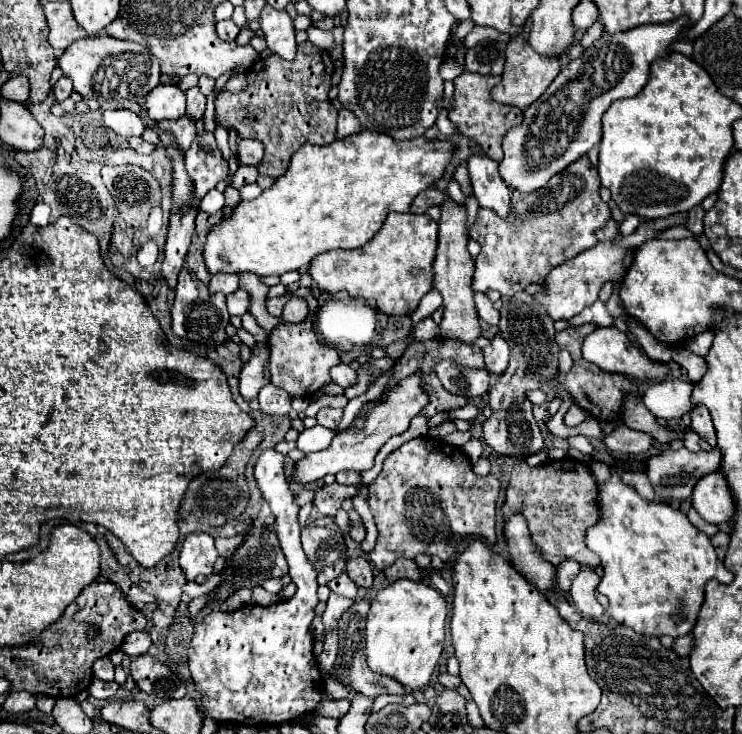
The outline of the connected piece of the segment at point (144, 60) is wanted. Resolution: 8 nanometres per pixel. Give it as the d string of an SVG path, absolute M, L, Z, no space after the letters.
M108 35L84 37L74 41L58 59L58 67L64 71L68 79L74 83L74 91L78 91L84 99L96 99L100 109L134 109L142 107L142 101L150 89L154 89L160 81L160 65L158 59L142 45L132 41L120 41Z

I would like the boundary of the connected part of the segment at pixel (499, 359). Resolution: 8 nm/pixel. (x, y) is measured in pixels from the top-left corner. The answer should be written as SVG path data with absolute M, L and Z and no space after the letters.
M494 335L490 339L490 345L484 347L484 361L486 361L486 369L490 373L504 373L506 365L508 365L508 343L502 341L500 335Z

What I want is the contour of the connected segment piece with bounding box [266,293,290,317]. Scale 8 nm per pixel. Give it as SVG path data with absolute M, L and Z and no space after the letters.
M286 293L286 295L282 295L282 297L272 297L272 299L268 299L268 301L266 301L268 313L274 315L274 317L280 317L280 311L282 311L282 307L284 307L284 303L286 303L288 299L290 299L290 293Z

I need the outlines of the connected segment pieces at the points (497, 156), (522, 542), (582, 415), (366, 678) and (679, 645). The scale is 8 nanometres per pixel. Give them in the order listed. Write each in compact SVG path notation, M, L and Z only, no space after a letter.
M464 71L460 77L454 79L454 107L448 113L448 119L458 127L458 131L472 141L480 145L480 149L494 161L502 161L502 139L506 131L514 125L522 123L522 111L512 107L512 105L500 105L492 101L490 89L498 83L498 77L492 75L480 75L480 73L470 73Z
M514 515L506 521L504 535L506 535L506 543L510 547L512 565L540 591L548 591L548 589L556 591L556 587L554 587L556 567L546 565L546 561L542 561L542 557L538 557L538 549L534 549L534 543L530 541L526 521L522 515Z
M572 405L570 411L568 411L566 417L564 417L564 423L566 423L568 427L576 427L576 425L580 425L580 423L586 421L586 419L588 419L588 413L586 413L584 409L580 409L578 405Z
M362 599L362 601L354 601L354 605L344 611L344 615L340 617L338 629L340 629L340 651L338 651L338 659L334 665L334 673L336 679L350 687L354 693L360 693L364 697L378 697L382 693L388 695L406 695L406 689L402 689L402 685L398 685L398 681L390 681L388 677L378 677L378 673L370 671L370 667L366 665L366 657L364 657L364 623L366 623L366 613L368 613L370 601Z
M688 633L688 635L684 635L684 637L678 637L676 641L674 641L674 651L678 653L678 655L690 655L692 653L692 649L694 649L694 637Z

